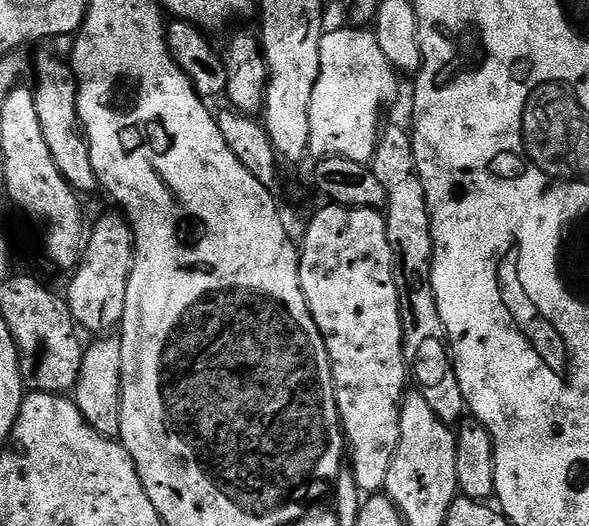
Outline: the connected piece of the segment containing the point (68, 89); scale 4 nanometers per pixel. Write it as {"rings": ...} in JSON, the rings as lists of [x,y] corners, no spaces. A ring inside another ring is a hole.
{"rings":[[[48,48],[37,52],[34,93],[38,121],[42,123],[42,136],[46,140],[46,148],[50,148],[50,156],[54,156],[54,164],[58,172],[70,183],[73,190],[84,195],[94,188],[97,189],[98,179],[94,172],[94,164],[90,164],[90,148],[82,133],[76,103],[77,89],[75,73],[63,57]]]}

